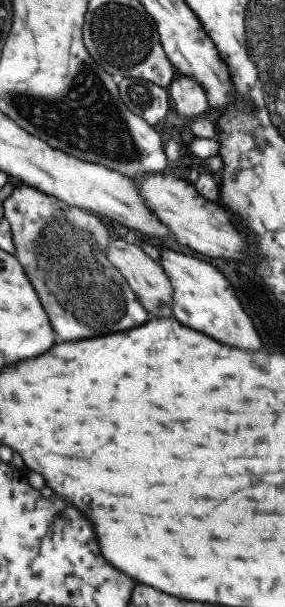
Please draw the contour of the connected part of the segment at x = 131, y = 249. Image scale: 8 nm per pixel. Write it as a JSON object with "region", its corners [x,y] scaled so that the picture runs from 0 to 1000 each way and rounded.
{"region":[[[432,392],[386,397],[372,415],[382,420],[382,430],[428,450],[428,455],[474,481],[488,499],[519,516],[537,516],[554,524],[607,519],[611,476],[565,433],[544,432],[516,417],[502,415],[495,405],[453,400]]]}

